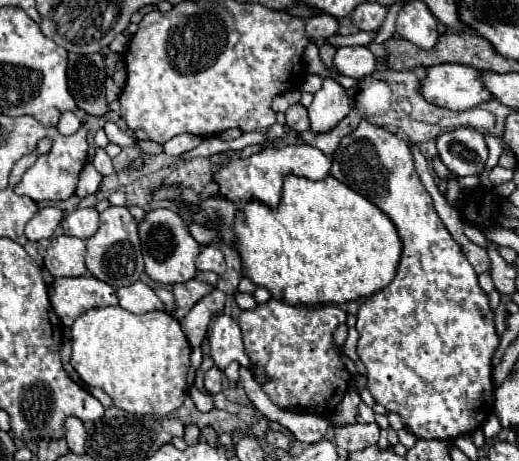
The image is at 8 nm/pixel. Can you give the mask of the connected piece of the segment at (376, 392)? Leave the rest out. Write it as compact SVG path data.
M363 119L351 135L341 139L339 149L333 153L331 175L383 209L403 239L403 255L395 279L369 297L357 313L357 355L367 367L367 389L377 403L399 413L417 439L443 441L461 433L473 433L493 413L491 357L499 345L499 335L493 327L489 299L479 289L471 263L443 227L431 195L419 181L409 143L385 127Z

